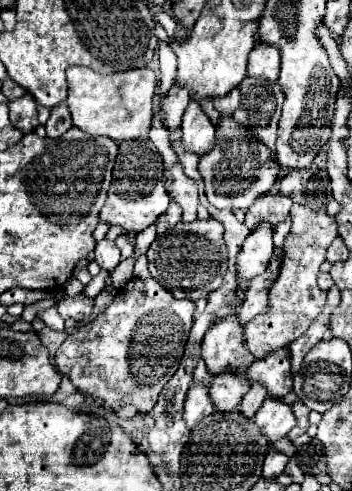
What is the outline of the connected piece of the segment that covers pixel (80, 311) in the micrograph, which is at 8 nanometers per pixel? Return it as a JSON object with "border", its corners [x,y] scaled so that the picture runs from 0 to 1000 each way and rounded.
{"border":[[[222,599],[210,607],[182,607],[159,627],[176,640],[176,648],[210,648],[216,656],[227,656],[261,640],[267,611],[244,599]]]}

